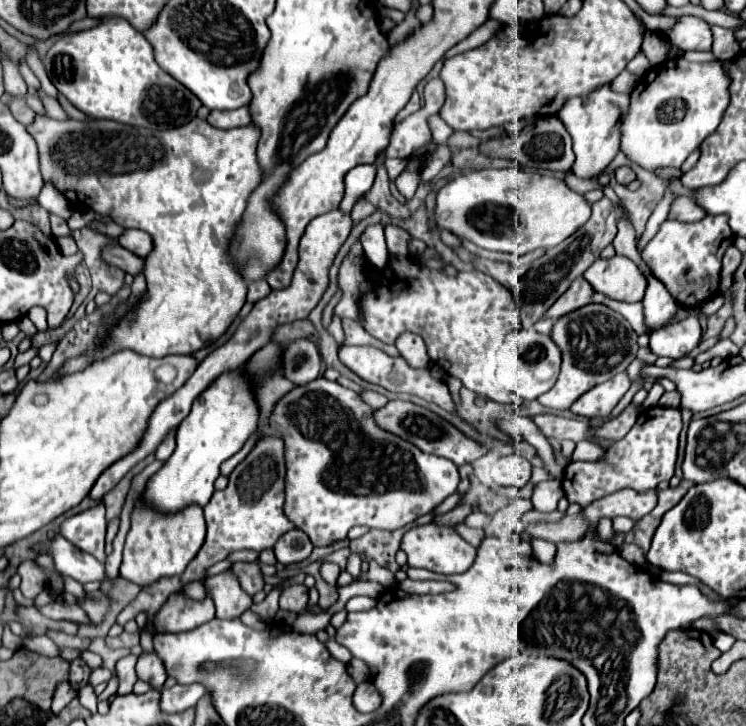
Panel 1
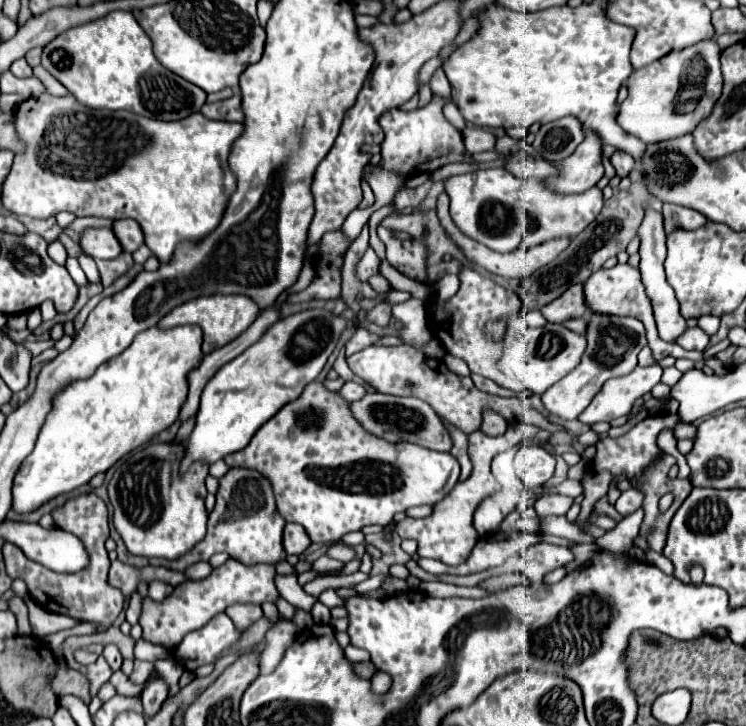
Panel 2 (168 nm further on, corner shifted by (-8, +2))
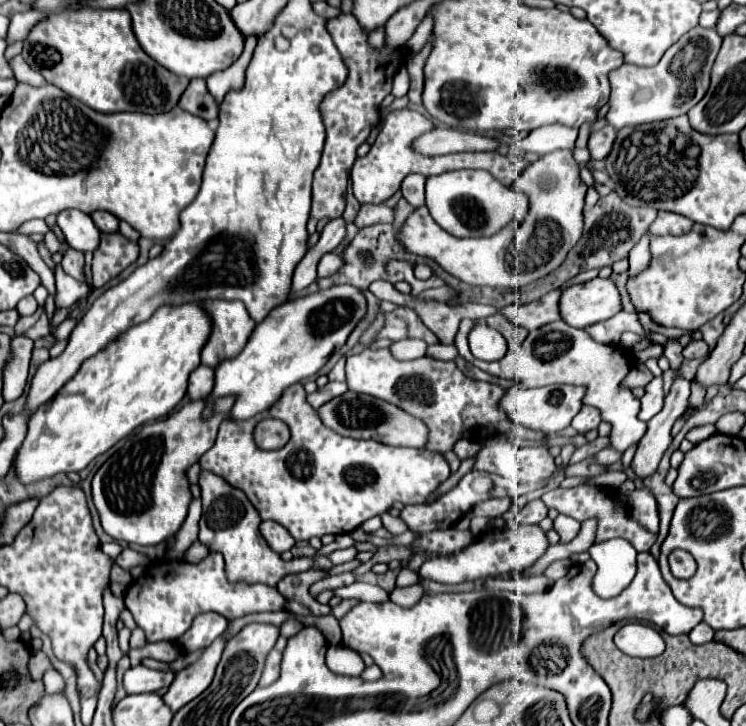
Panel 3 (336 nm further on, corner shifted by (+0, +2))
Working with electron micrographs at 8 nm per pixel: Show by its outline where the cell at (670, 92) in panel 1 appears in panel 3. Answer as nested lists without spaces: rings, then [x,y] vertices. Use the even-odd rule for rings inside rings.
[[[697,26],[689,30],[683,38],[679,38],[661,58],[659,64],[651,68],[639,68],[635,64],[623,64],[609,74],[611,80],[611,96],[609,96],[609,112],[605,120],[615,128],[651,124],[667,118],[675,118],[679,114],[687,114],[707,92],[711,66],[721,48],[719,34],[713,28]],[[639,96],[645,96],[645,106],[639,106]]]

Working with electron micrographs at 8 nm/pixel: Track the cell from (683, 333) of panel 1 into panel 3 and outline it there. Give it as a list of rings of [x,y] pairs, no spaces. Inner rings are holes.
[[[691,340],[687,344],[687,348],[683,350],[685,358],[707,358],[709,356],[709,346],[703,340]]]

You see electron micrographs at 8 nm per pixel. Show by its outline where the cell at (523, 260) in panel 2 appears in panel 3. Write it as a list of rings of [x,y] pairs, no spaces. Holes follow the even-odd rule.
[[[557,150],[533,162],[517,178],[517,182],[513,182],[511,188],[517,192],[525,192],[525,196],[529,198],[529,212],[525,220],[517,222],[513,236],[509,236],[511,226],[507,226],[497,236],[455,238],[431,218],[427,206],[421,206],[413,210],[405,220],[405,224],[397,232],[397,242],[409,254],[435,260],[445,272],[471,286],[523,288],[539,278],[545,278],[563,264],[573,244],[577,244],[577,240],[581,238],[587,186],[579,178],[579,166],[573,160],[571,150]],[[529,244],[533,244],[533,250]],[[529,252],[533,252],[533,258],[529,256]]]

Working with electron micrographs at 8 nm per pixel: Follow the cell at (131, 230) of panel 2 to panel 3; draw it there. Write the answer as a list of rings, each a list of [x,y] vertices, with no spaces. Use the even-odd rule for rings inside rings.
[[[91,212],[91,218],[101,232],[117,232],[119,228],[119,220],[109,212]]]

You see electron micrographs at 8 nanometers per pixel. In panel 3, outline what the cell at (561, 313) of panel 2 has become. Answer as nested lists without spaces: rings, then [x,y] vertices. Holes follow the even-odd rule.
[[[559,290],[547,292],[545,296],[541,296],[539,300],[531,302],[531,304],[511,304],[499,310],[499,314],[503,314],[505,318],[509,318],[515,326],[525,328],[525,330],[537,330],[549,322],[561,320],[559,316]]]

